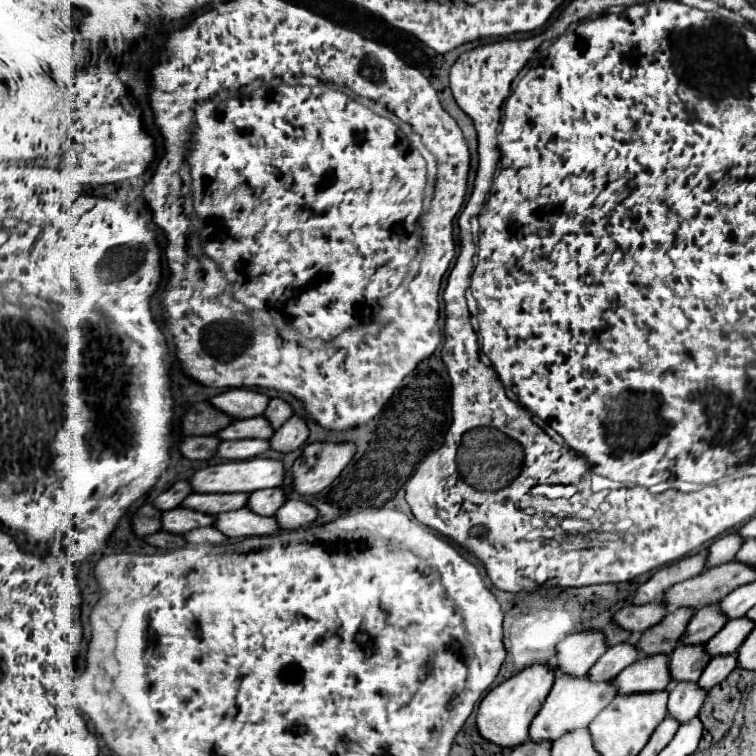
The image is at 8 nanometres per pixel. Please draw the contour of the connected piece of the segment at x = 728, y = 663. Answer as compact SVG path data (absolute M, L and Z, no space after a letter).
M735 653L731 657L715 657L713 661L709 661L709 665L705 667L703 675L699 677L699 689L703 691L711 691L711 687L715 687L717 683L721 683L737 665L735 661Z

